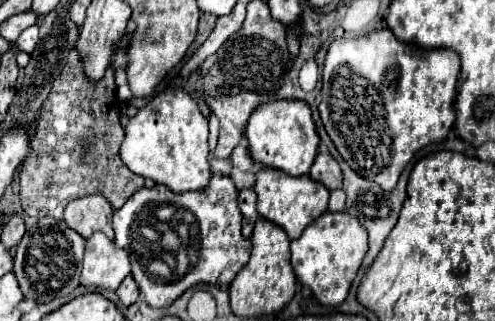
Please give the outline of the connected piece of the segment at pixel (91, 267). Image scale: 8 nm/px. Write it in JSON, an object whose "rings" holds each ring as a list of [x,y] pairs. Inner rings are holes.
{"rings":[[[95,232],[85,246],[85,262],[81,272],[83,286],[117,290],[131,272],[129,254],[113,244],[103,232]]]}

